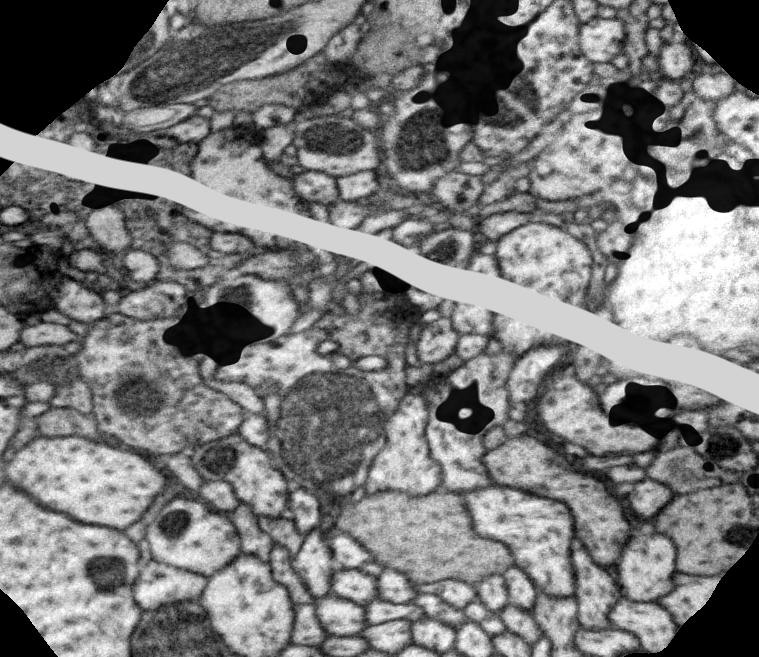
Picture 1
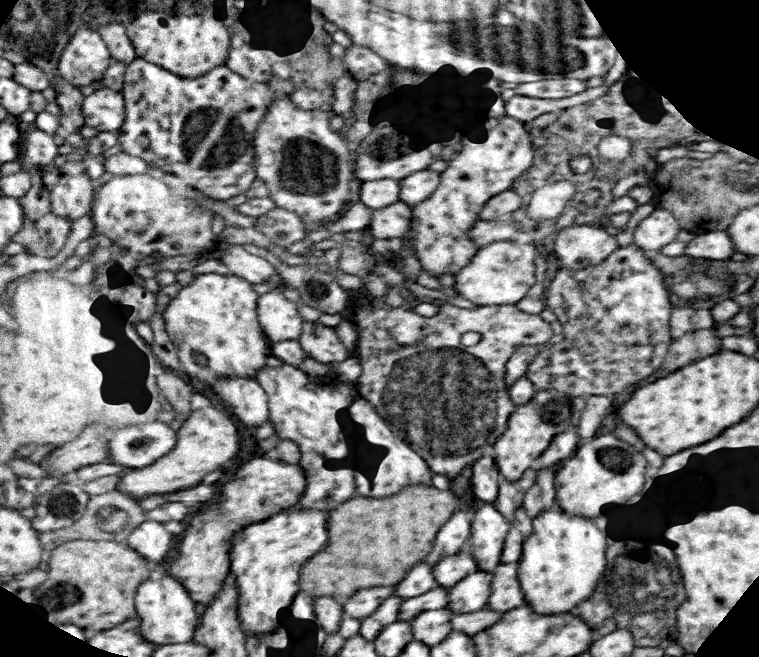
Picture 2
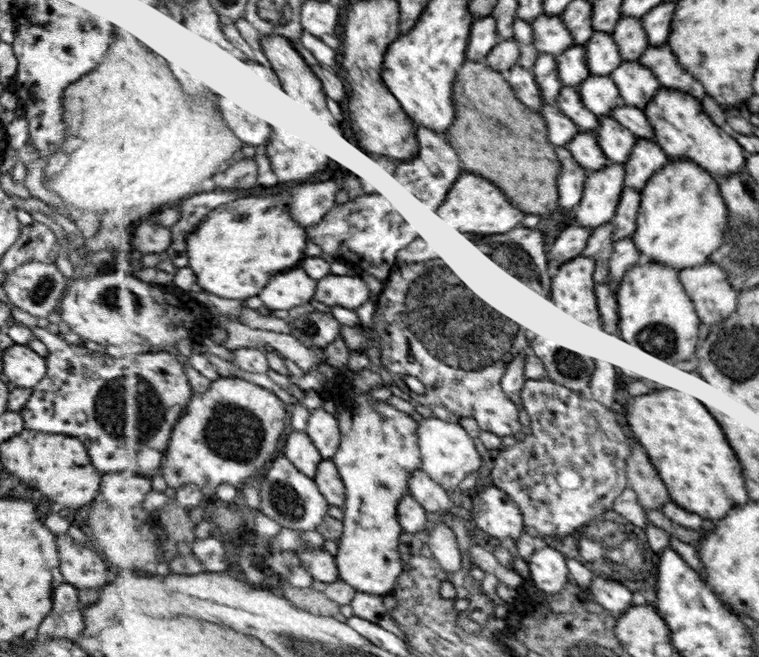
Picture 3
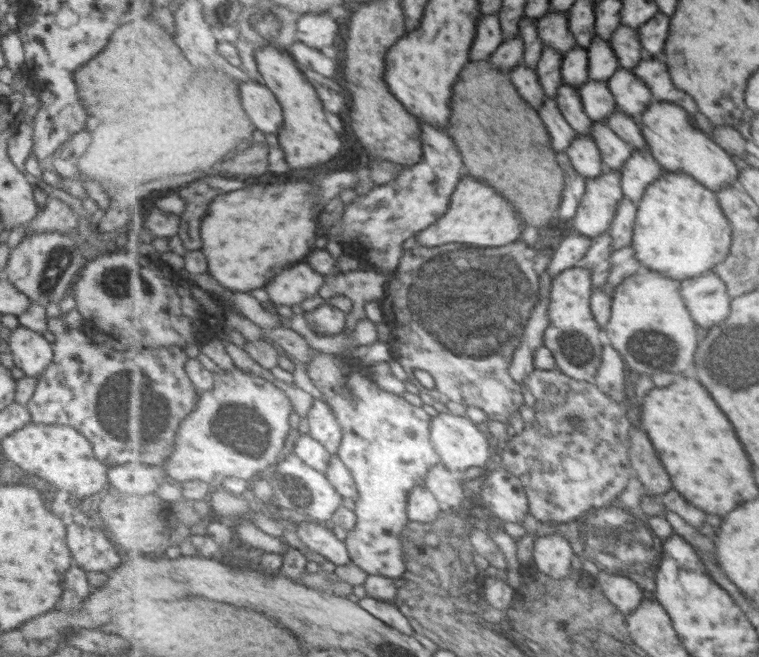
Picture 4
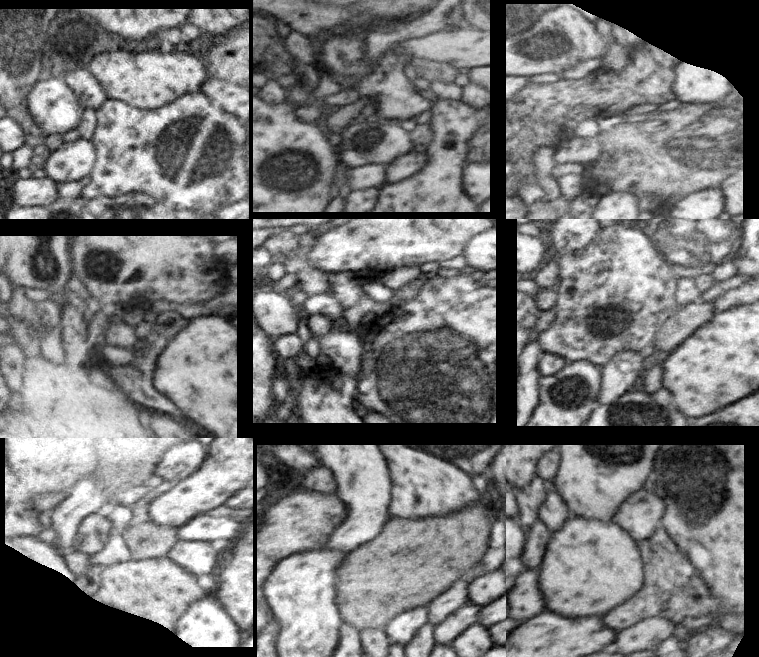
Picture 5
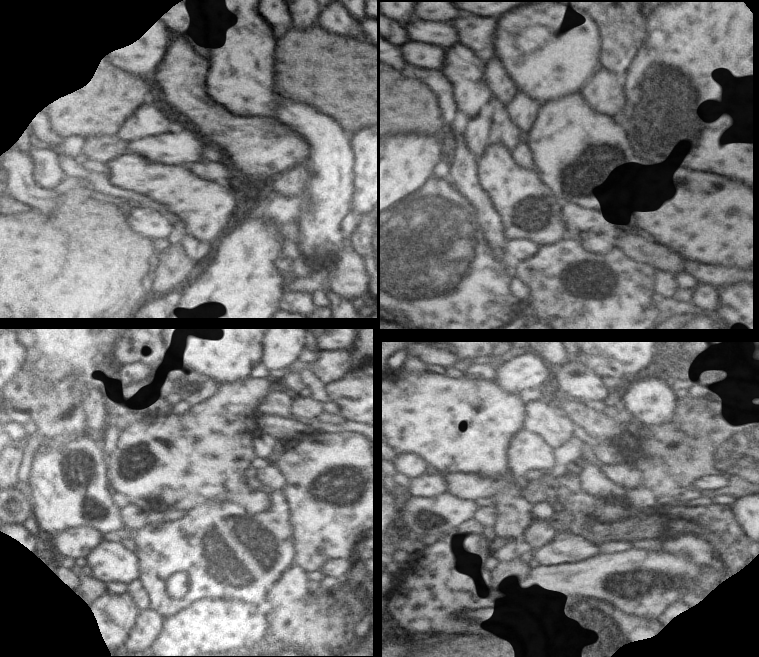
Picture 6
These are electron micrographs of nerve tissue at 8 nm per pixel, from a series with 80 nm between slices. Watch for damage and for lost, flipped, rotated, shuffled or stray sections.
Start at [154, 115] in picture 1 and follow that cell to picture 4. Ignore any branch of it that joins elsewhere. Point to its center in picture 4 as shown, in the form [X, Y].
[390, 614]

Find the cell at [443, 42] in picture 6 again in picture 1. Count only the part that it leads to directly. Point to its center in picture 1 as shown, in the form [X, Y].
[338, 618]

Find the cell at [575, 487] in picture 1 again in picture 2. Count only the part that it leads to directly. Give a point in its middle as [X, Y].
[264, 486]

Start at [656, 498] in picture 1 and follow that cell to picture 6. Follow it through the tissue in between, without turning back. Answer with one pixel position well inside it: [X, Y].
[150, 119]

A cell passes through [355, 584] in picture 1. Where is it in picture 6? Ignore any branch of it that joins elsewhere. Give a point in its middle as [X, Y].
[423, 53]

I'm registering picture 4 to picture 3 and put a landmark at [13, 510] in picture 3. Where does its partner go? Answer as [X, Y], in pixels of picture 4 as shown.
[20, 500]

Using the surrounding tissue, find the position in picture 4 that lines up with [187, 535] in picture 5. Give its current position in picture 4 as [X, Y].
[304, 46]

